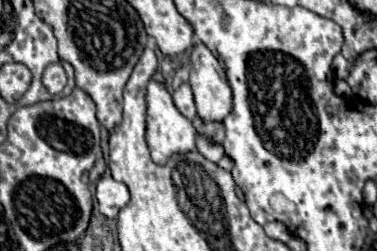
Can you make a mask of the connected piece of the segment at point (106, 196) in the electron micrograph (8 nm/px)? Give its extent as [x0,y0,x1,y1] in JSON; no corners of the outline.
[96,176,130,218]

